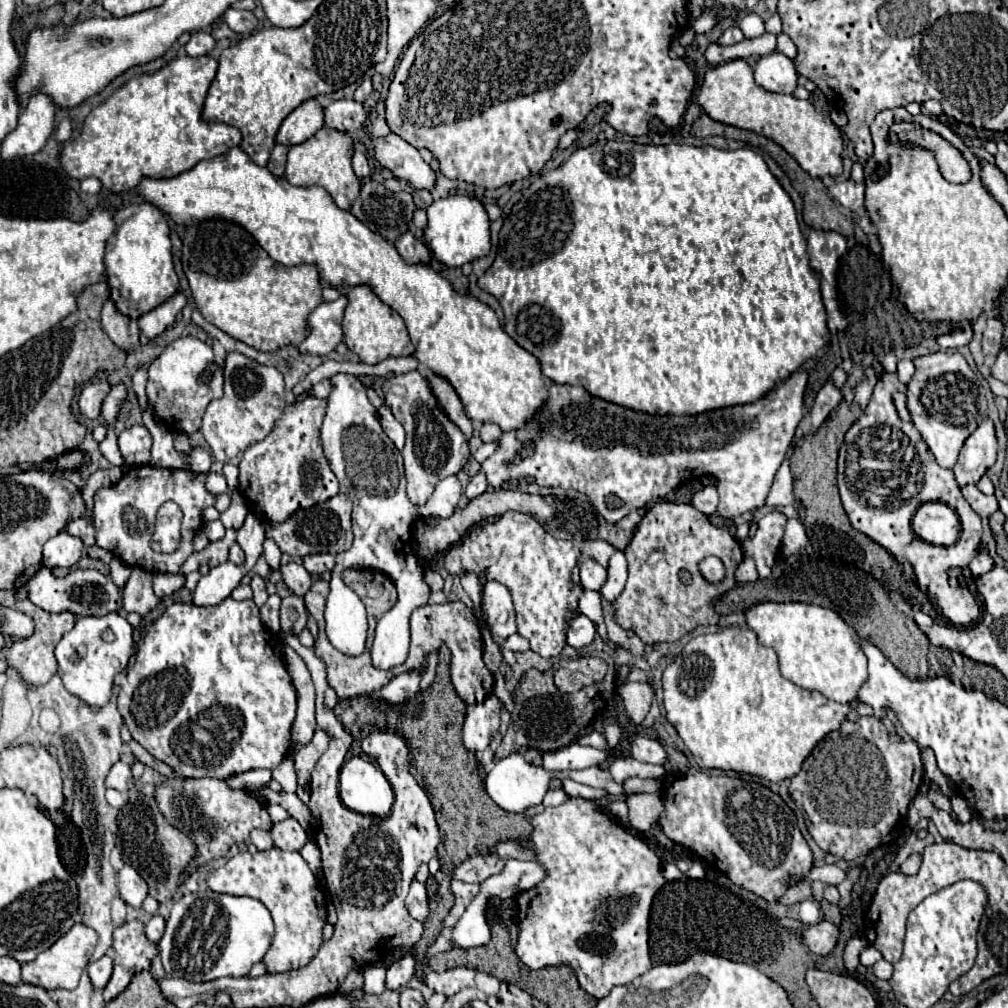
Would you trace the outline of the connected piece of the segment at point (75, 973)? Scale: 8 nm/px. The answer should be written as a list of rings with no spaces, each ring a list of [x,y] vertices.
[[[79,922],[69,932],[65,932],[49,950],[41,952],[33,962],[23,964],[23,982],[43,986],[45,990],[55,990],[55,988],[73,990],[79,984],[81,972],[89,964],[95,946],[97,946],[97,932]]]

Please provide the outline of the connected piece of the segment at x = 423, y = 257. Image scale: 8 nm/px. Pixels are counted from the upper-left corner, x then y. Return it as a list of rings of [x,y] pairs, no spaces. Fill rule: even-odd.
[[[411,232],[403,234],[395,242],[395,248],[403,256],[403,260],[407,260],[409,264],[421,264],[421,262],[429,262],[431,260],[429,248],[423,244],[423,240],[415,238]]]

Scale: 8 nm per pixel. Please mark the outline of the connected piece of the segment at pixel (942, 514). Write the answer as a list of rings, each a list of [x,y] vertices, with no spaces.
[[[925,502],[917,508],[911,528],[929,544],[951,546],[959,538],[961,522],[951,506],[943,502]]]

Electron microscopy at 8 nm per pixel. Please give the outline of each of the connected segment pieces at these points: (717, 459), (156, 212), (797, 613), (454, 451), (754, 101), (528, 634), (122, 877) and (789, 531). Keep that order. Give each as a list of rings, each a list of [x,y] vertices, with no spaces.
[[[793,372],[767,396],[753,404],[721,408],[697,416],[649,416],[645,412],[635,412],[595,398],[581,386],[551,384],[545,406],[525,428],[505,432],[499,440],[497,452],[481,464],[481,470],[485,472],[487,482],[493,488],[501,488],[519,474],[519,478],[535,476],[535,482],[541,486],[579,490],[581,494],[589,496],[593,508],[609,524],[617,524],[629,512],[667,496],[685,480],[685,472],[687,476],[693,476],[693,472],[701,466],[701,474],[715,476],[720,501],[717,512],[723,518],[735,518],[739,514],[765,506],[773,478],[781,462],[785,460],[795,428],[803,418],[805,384],[807,372]]]
[[[153,204],[125,206],[117,212],[115,222],[115,246],[113,242],[107,242],[105,248],[109,298],[113,300],[117,312],[129,318],[139,318],[179,292],[179,278],[173,270],[171,256],[171,230],[165,214]]]
[[[761,602],[761,604],[747,608],[743,612],[743,616],[745,616],[747,626],[757,634],[757,640],[763,646],[769,646],[777,652],[781,674],[787,680],[791,680],[799,688],[817,690],[835,702],[849,702],[849,700],[857,698],[859,688],[867,678],[867,658],[861,652],[859,644],[855,642],[851,628],[839,618],[839,614],[835,614],[829,608],[815,606],[815,604],[803,604],[803,602],[789,602],[789,604]]]
[[[417,370],[389,378],[383,384],[383,394],[385,394],[385,404],[391,408],[393,416],[403,424],[407,432],[407,440],[401,454],[405,458],[409,500],[417,506],[423,506],[443,478],[457,474],[467,464],[471,456],[469,442],[465,434],[439,410],[427,380]]]
[[[731,60],[707,70],[697,100],[713,120],[763,134],[783,146],[811,178],[835,178],[843,172],[841,128],[829,116],[819,114],[811,100],[771,94],[757,86],[753,80],[753,70],[745,60]]]
[[[505,512],[493,522],[475,526],[463,542],[445,554],[445,564],[451,574],[459,576],[461,570],[471,570],[479,576],[487,570],[489,580],[495,578],[505,584],[515,604],[519,634],[529,640],[533,652],[543,658],[555,658],[567,646],[565,628],[583,594],[581,584],[571,582],[571,570],[579,556],[581,552],[571,540],[553,538],[533,516]]]
[[[123,866],[117,874],[117,882],[119,882],[119,892],[121,898],[133,906],[133,908],[141,908],[145,896],[147,896],[147,882],[131,868],[131,866]]]
[[[789,518],[787,526],[785,526],[785,536],[783,536],[783,546],[781,546],[781,552],[785,556],[791,556],[791,554],[797,554],[801,552],[805,546],[807,546],[807,534],[805,534],[805,528],[803,524],[797,520],[797,518]]]

